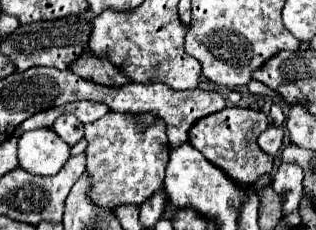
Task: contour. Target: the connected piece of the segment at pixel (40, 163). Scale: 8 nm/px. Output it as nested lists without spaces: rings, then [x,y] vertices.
[[[50,128],[24,132],[18,140],[20,168],[36,176],[54,176],[70,158],[70,146]]]

